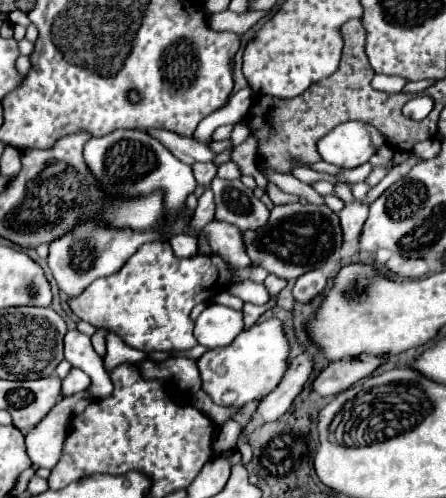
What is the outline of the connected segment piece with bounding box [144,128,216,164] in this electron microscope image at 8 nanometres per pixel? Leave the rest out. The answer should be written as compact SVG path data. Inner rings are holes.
M144 130L150 132L150 136L162 140L162 144L166 144L166 148L170 148L170 152L174 152L174 156L178 156L178 160L182 160L184 164L194 164L194 162L214 162L216 154L210 150L210 142L200 142L194 136L178 136L176 132L170 130Z

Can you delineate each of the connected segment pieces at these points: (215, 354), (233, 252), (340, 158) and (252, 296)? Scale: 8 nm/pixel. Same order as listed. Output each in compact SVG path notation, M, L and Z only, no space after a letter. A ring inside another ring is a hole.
M272 318L254 324L250 330L238 334L238 338L224 348L208 350L196 364L202 378L202 390L222 406L244 406L256 398L270 394L288 368L288 340L282 330L282 322Z
M212 220L208 226L204 226L200 232L204 232L212 244L212 252L222 256L230 268L242 268L250 264L250 258L246 258L242 234L236 226L216 222Z
M364 122L338 124L330 134L318 140L318 154L324 162L340 168L356 168L380 148L384 140L380 132Z
M242 282L240 286L230 288L230 292L238 298L242 298L244 302L252 302L258 306L264 306L266 302L270 302L270 292L266 290L264 284L254 284L254 282Z

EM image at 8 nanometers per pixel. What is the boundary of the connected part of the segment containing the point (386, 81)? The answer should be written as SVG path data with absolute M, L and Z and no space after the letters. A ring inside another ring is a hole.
M382 74L374 76L374 80L372 80L372 88L378 92L386 92L386 94L396 94L402 90L402 86L404 86L404 82L400 78L390 78L390 76L382 76Z

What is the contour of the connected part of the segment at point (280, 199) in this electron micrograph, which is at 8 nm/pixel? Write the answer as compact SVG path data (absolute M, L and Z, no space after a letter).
M268 184L266 192L268 192L268 196L270 196L270 200L272 200L274 204L290 204L290 202L298 202L298 196L286 194L286 192L282 192L280 188L276 188L274 184Z

